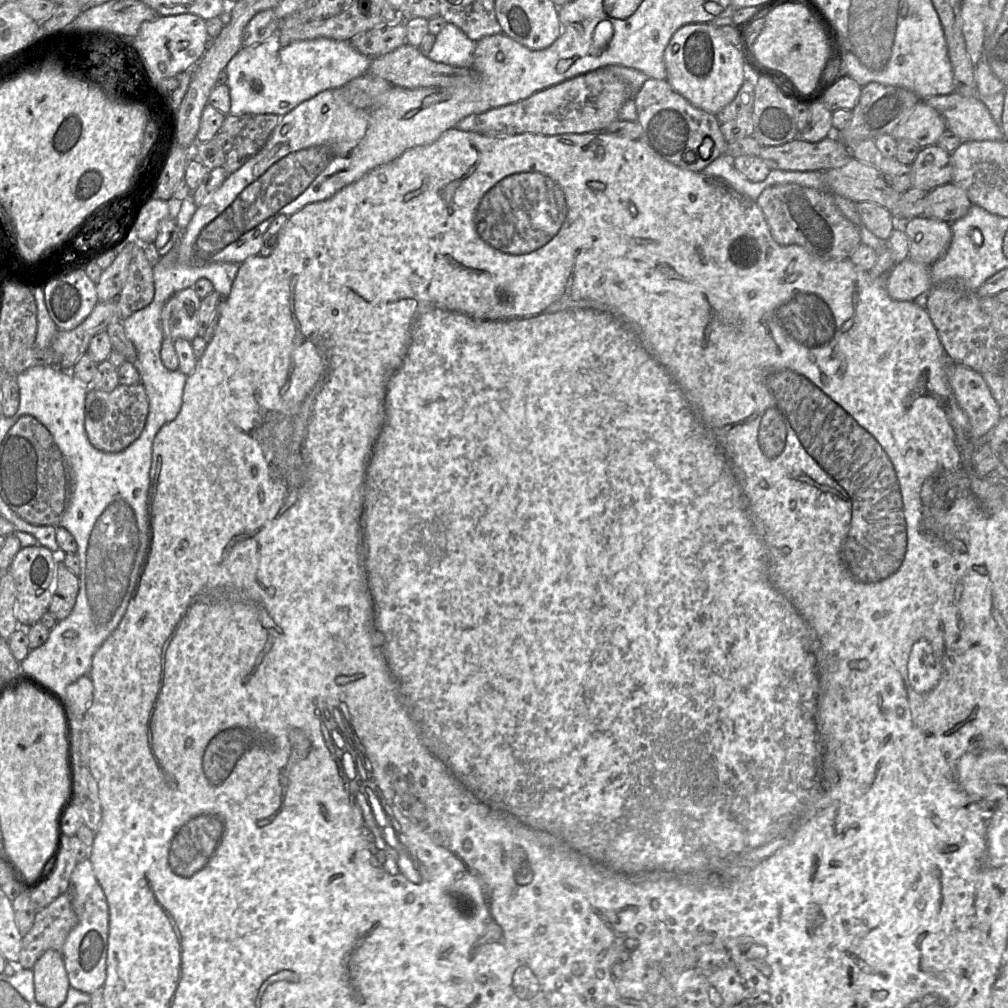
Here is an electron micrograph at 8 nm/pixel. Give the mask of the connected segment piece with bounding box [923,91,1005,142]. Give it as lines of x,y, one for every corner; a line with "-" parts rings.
954,91
947,95
923,99
944,118
947,129
963,141
1001,141
1002,129
988,108
977,96
965,96

